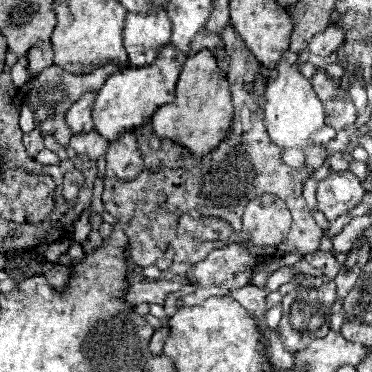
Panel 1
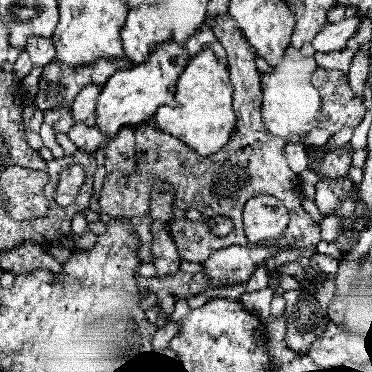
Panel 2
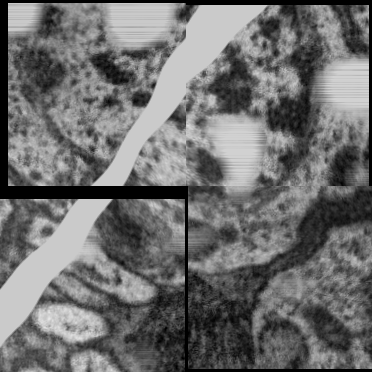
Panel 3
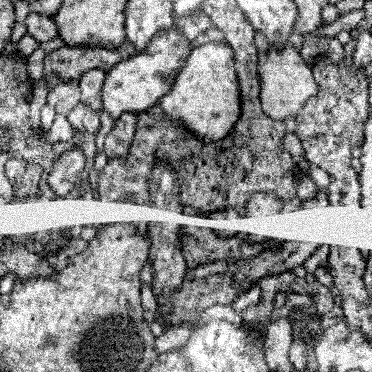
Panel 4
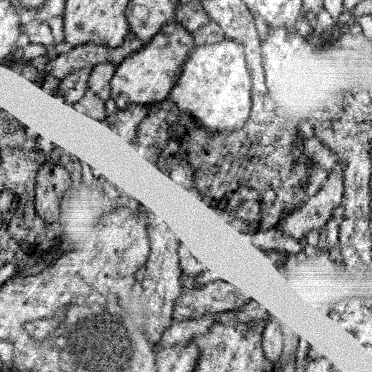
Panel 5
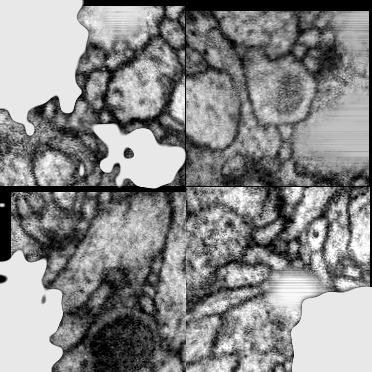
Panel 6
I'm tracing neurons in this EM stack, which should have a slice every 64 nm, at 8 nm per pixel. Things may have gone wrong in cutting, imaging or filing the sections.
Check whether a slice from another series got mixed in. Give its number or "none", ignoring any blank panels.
3

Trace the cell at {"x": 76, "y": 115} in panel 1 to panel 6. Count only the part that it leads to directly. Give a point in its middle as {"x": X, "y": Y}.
{"x": 96, "y": 82}

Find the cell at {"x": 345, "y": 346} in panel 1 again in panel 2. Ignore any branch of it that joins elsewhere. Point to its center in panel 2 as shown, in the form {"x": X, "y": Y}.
{"x": 338, "y": 345}

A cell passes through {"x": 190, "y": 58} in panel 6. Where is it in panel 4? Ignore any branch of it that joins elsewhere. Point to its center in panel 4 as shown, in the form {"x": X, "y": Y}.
{"x": 213, "y": 35}

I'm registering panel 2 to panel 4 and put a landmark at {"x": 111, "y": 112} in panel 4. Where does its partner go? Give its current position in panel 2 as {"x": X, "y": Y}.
{"x": 110, "y": 122}

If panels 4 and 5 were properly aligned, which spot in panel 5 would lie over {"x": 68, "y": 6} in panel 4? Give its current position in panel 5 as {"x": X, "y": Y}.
{"x": 70, "y": 15}

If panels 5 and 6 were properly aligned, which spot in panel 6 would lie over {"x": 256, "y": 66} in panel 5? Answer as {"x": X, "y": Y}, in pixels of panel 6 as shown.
{"x": 241, "y": 95}

